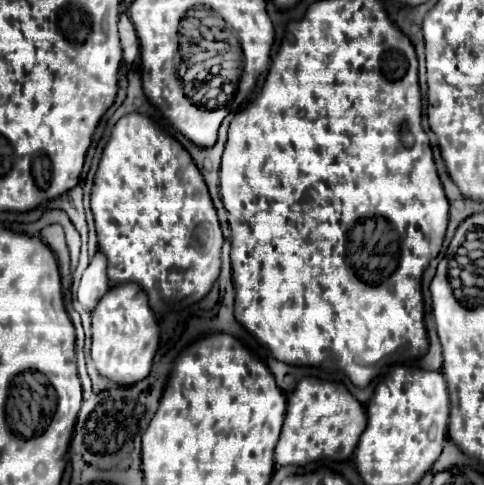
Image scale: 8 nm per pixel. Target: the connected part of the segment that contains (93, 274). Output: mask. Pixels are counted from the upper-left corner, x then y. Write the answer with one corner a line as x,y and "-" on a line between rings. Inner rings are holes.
98,250
82,274
82,280
78,286
78,300
84,308
92,310
106,292
108,292
106,260
104,260
104,254

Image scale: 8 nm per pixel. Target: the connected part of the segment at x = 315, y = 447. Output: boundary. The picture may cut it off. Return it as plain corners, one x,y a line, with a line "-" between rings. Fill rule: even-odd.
310,376
300,380
298,386
308,388
298,388
288,396
288,412
274,456
276,464
306,466
308,462
320,458
332,458
338,462
348,460
360,440
360,432
366,428
364,406
346,390
342,382
332,384

